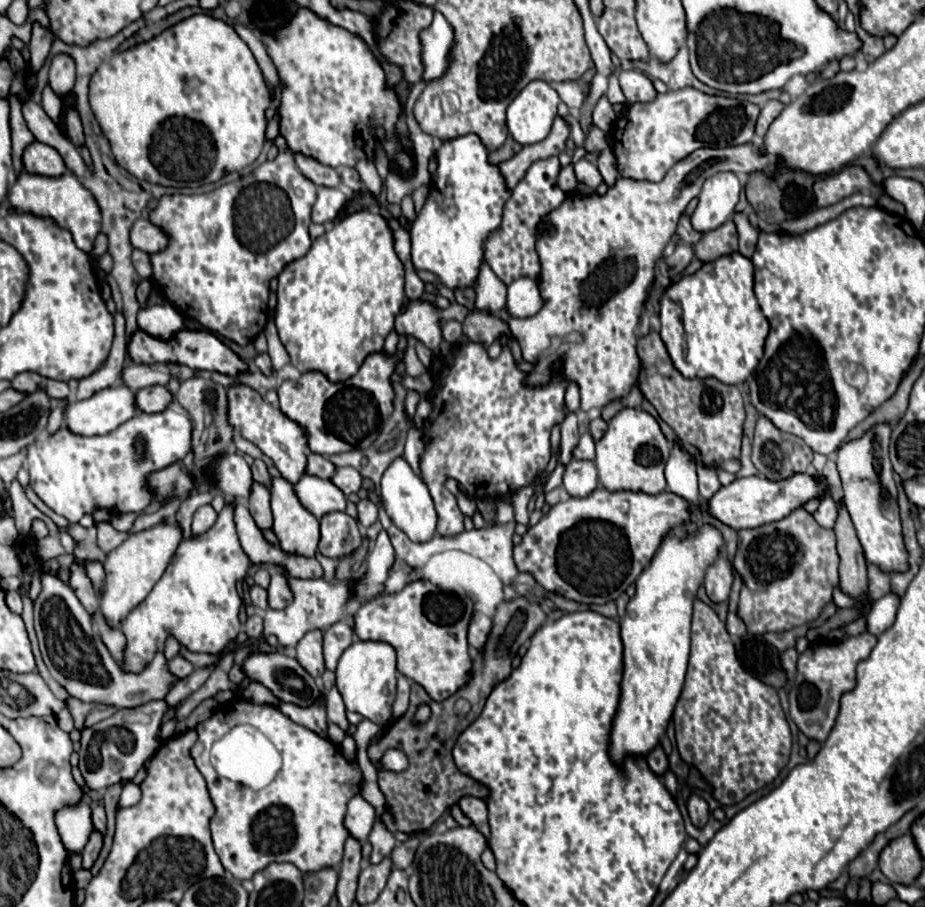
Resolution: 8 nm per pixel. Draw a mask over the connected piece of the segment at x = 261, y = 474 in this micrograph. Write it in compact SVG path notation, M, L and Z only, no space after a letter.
M255 460L253 464L251 464L251 472L253 472L253 480L255 482L263 482L263 484L271 484L271 476L269 476L269 472L267 472L267 466L265 466L265 462L263 460Z

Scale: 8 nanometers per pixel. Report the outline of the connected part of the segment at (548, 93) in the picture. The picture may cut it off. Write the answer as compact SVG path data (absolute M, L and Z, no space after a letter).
M543 80L529 82L507 108L509 134L521 146L541 142L557 116L559 96Z

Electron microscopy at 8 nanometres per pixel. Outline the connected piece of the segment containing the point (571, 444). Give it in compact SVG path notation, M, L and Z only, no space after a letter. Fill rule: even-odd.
M567 412L565 420L561 422L561 454L559 454L559 460L563 464L571 462L571 450L575 448L577 440L579 440L577 414L575 412Z

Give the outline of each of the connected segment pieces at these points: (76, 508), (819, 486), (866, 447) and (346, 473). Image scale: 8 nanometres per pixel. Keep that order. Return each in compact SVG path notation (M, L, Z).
M171 408L157 414L137 412L105 436L75 436L67 428L59 428L53 436L43 436L27 448L29 484L53 512L73 524L95 508L141 514L153 500L145 484L147 474L185 458L191 450L191 432L189 416Z
M801 472L777 482L767 480L763 476L749 476L749 478L737 478L729 486L723 486L709 500L709 508L717 520L721 520L723 524L729 524L735 530L741 530L741 528L757 528L763 524L777 522L789 516L791 512L795 512L797 508L801 508L807 500L823 498L827 494L829 494L829 484L823 474Z
M879 424L873 432L867 432L863 438L845 444L843 448L839 448L837 468L843 480L845 506L855 524L867 564L875 564L879 570L895 574L909 570L909 554L903 546L901 516L897 506L897 484L893 480L893 470L887 454L889 434L891 428L887 428L887 424Z
M347 466L347 468L337 468L335 474L331 476L331 482L333 482L345 496L349 496L349 494L353 494L353 492L357 492L357 490L361 488L361 476L359 476L359 472L355 472L355 468L351 468L351 466Z

